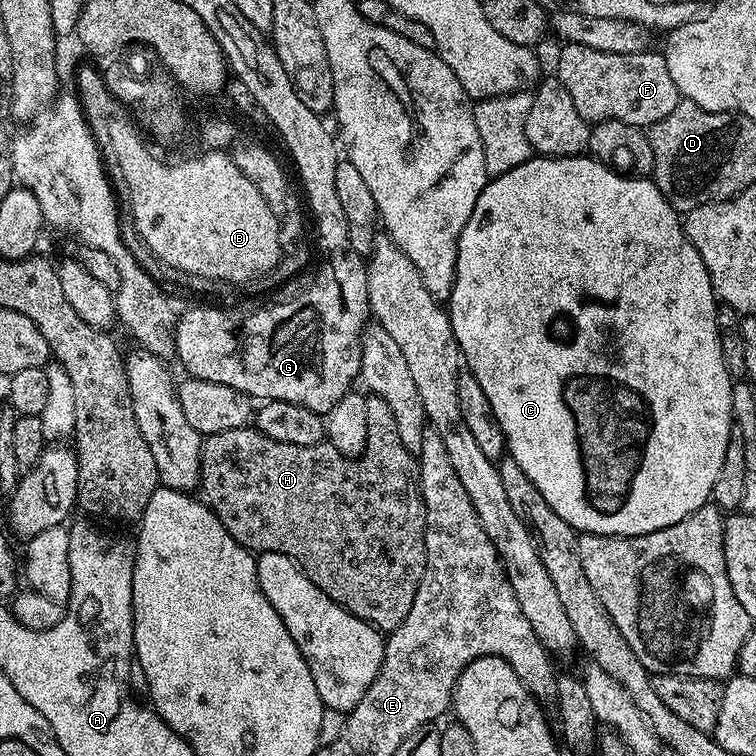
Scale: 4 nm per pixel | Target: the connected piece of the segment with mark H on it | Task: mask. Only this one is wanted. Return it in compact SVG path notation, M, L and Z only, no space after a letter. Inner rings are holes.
M372 394L367 397L366 409L366 422L368 422L366 444L364 452L355 459L349 459L329 442L321 442L310 446L296 446L275 441L274 438L267 437L266 434L257 431L252 426L239 428L238 430L226 430L209 436L203 441L200 449L199 491L208 507L222 522L222 526L226 526L226 530L243 548L247 548L256 554L261 552L286 554L326 595L334 598L334 602L338 602L346 610L350 610L350 614L362 618L367 624L373 624L381 632L387 634L403 629L406 614L410 614L410 606L414 606L414 594L418 594L418 586L424 577L424 567L428 561L425 546L425 506L420 492L419 461L402 444L401 435L399 435L396 427L396 419L390 406L380 395ZM344 516L348 516L348 520L364 520L364 524L356 524L356 528L352 528L352 532L364 532L364 544L360 544L360 548L364 548L364 552L352 552L352 556L348 556L348 552L344 552ZM352 560L360 560L360 568L356 568L356 564L352 564Z

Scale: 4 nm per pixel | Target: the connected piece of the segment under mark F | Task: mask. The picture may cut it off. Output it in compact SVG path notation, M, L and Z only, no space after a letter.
M564 44L561 49L556 56L555 79L566 86L574 107L586 121L617 120L647 129L666 118L682 98L659 51L606 54L606 50L590 50L590 46L577 44Z

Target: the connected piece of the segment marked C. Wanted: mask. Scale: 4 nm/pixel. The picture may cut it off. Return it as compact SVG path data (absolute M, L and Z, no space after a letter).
M588 154L579 156L542 156L533 155L531 159L522 162L522 166L514 166L514 170L506 170L506 174L493 176L488 185L478 194L478 202L474 202L474 210L462 226L462 234L458 238L458 258L456 259L456 273L454 274L454 286L446 301L446 311L454 338L460 347L460 354L467 371L478 378L478 386L482 386L486 398L490 398L490 406L494 410L494 418L504 435L507 455L538 486L542 498L554 506L554 514L562 518L571 528L580 534L593 536L637 536L638 534L650 534L654 530L662 530L666 526L674 526L674 522L682 522L694 510L698 510L703 504L709 503L714 481L718 478L718 470L722 470L722 458L726 458L726 442L730 438L730 430L734 427L732 419L732 385L734 379L727 372L726 362L722 356L722 342L719 340L718 322L716 313L718 309L718 297L712 288L712 279L706 270L706 262L702 262L702 254L690 242L690 238L684 233L681 213L670 206L670 202L662 194L658 185L648 178L626 176L607 168L600 160Z

